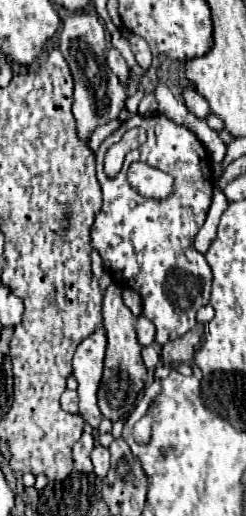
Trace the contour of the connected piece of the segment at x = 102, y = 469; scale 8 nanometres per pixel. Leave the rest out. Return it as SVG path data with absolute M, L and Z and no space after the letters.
M95 444L95 450L91 452L91 460L93 460L93 470L99 478L103 478L107 474L109 468L109 450L103 448L101 444Z

